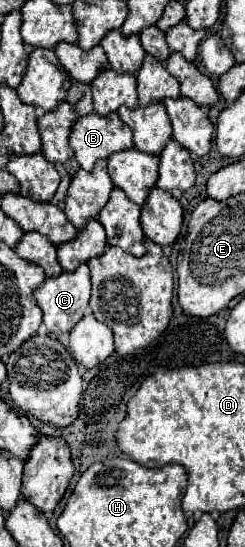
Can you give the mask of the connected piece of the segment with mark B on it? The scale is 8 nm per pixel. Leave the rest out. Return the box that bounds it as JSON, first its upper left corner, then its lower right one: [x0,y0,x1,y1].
[69,111,133,171]

